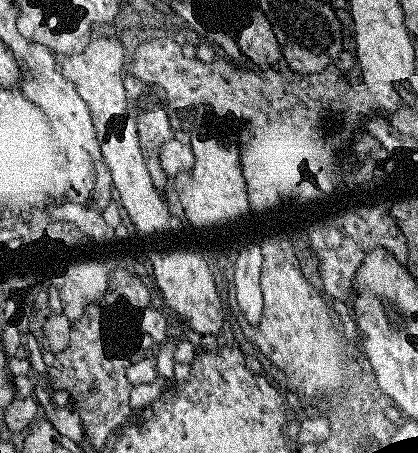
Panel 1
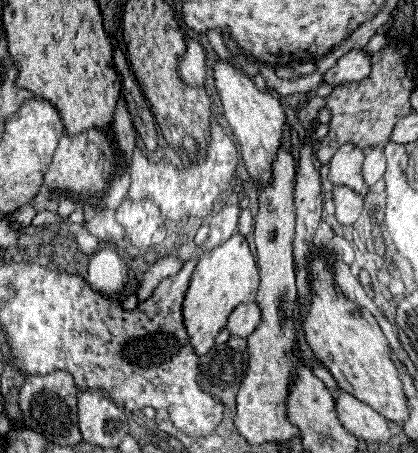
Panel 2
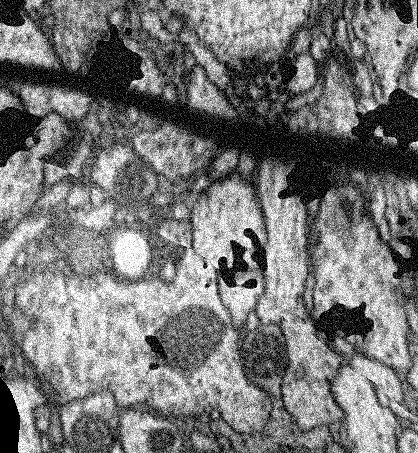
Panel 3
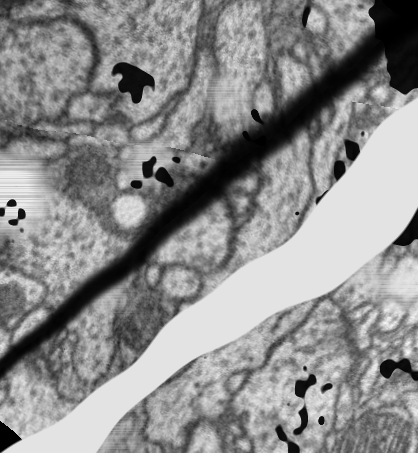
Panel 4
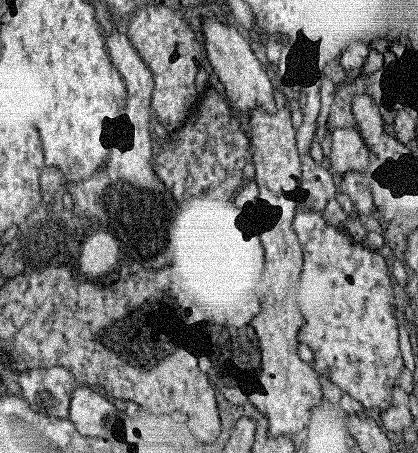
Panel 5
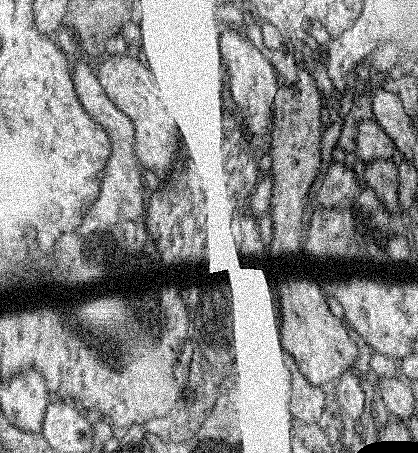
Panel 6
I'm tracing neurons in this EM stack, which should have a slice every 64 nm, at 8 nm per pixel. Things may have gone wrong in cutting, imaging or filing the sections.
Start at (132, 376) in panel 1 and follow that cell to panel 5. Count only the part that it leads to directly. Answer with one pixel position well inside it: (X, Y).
(352, 58)

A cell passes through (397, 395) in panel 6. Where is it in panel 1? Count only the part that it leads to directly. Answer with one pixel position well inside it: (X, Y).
(13, 106)

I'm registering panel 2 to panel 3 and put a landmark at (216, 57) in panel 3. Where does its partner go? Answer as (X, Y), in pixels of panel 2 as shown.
(242, 38)

